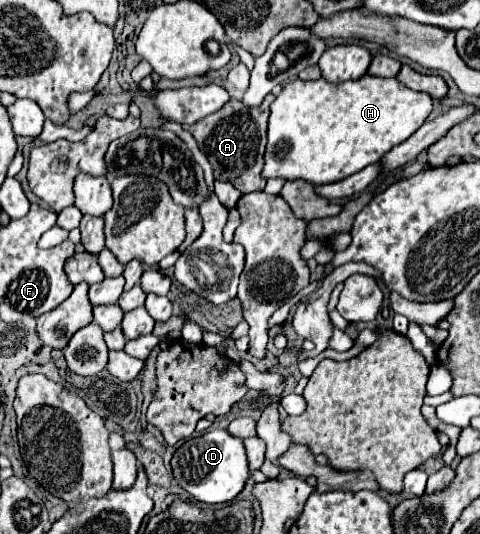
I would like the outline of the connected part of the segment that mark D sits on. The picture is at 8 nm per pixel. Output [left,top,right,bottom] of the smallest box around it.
[171,429,249,503]

